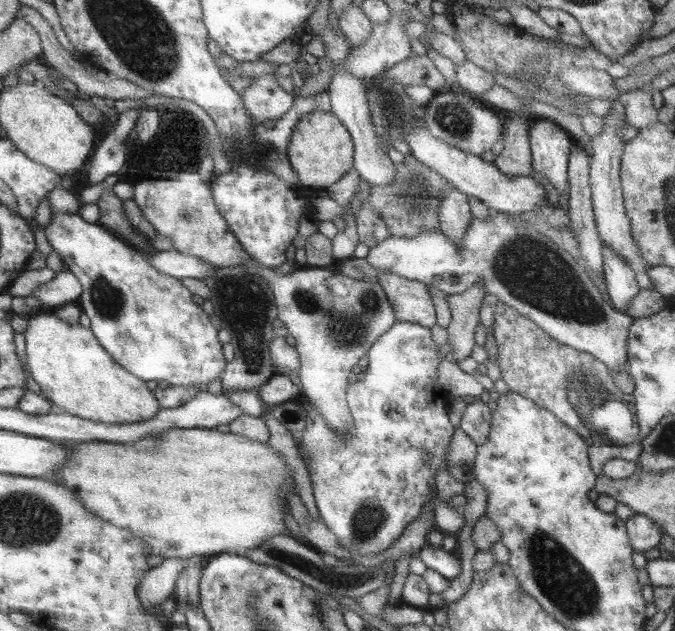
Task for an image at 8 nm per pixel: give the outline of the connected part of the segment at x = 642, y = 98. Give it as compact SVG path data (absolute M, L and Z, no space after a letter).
M629 90L629 92L619 93L616 100L623 106L624 118L633 128L642 130L657 123L651 91Z

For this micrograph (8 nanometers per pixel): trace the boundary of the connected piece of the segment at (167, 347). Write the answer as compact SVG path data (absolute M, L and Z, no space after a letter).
M51 213L51 218L49 223L43 227L43 232L47 242L52 246L54 250L60 257L61 261L67 271L72 272L77 280L82 286L82 292L79 295L77 304L79 308L83 311L85 316L89 317L89 329L93 333L93 336L97 339L97 342L107 351L107 354L115 361L121 368L127 370L140 378L144 382L147 380L154 380L159 382L165 380L167 384L171 386L189 386L197 387L197 390L205 390L207 384L214 379L220 378L223 369L225 369L226 360L222 352L222 344L217 340L217 330L211 325L209 317L205 312L201 310L201 306L195 304L191 295L192 292L189 292L183 284L181 284L181 279L173 278L172 276L167 276L163 272L159 272L152 268L147 262L145 255L141 251L135 250L127 245L126 242L115 238L113 235L109 234L107 230L104 230L104 227L101 224L98 224L95 220L89 221L83 219L79 213Z

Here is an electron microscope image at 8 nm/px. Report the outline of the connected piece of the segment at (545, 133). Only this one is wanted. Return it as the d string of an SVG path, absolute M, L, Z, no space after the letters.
M547 119L533 122L527 136L532 170L552 184L559 195L567 192L567 160L574 144L571 136Z

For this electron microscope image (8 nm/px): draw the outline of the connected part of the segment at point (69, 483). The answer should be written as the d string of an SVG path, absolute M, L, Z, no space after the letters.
M171 428L159 433L147 434L145 437L130 443L89 441L83 443L65 443L69 448L66 459L58 470L52 473L52 481L55 485L64 487L67 491L75 494L80 504L91 514L97 516L101 521L111 523L112 526L127 530L131 535L139 538L147 544L149 554L163 556L164 558L189 558L193 555L206 558L219 553L243 555L245 549L253 549L263 545L267 538L277 534L287 534L283 522L280 500L286 501L287 491L294 492L294 485L289 470L284 466L277 450L271 448L268 442L255 442L245 436L239 436L232 432L219 432L216 428Z

